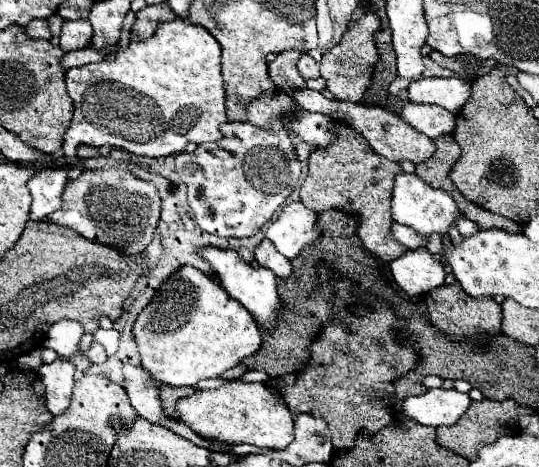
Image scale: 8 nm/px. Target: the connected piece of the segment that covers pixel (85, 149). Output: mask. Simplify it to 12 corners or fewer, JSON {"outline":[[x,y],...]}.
{"outline":[[78,147],[78,157],[102,157],[108,155],[110,147]]}

